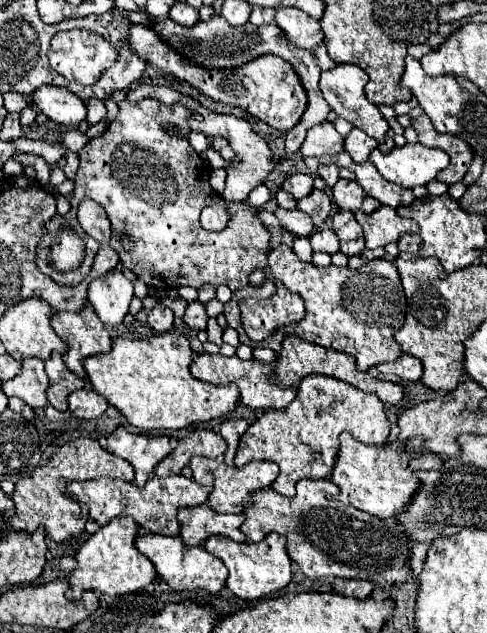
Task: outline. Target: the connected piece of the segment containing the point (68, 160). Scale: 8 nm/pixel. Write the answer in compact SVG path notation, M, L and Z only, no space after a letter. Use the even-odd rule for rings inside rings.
M67 151L67 155L65 155L65 169L63 169L65 175L67 175L67 179L75 179L77 169L79 169L79 157L77 157L77 153Z

